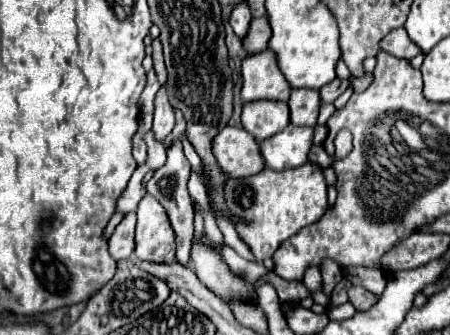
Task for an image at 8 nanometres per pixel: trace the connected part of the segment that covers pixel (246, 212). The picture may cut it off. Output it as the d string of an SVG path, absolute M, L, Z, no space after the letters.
M306 163L296 169L264 169L256 175L242 177L242 179L230 179L226 183L224 195L226 203L234 217L246 219L248 223L238 223L236 231L240 239L252 249L254 257L258 261L264 261L274 255L274 251L290 239L294 233L298 233L302 227L316 223L328 209L326 199L326 179L320 165Z

